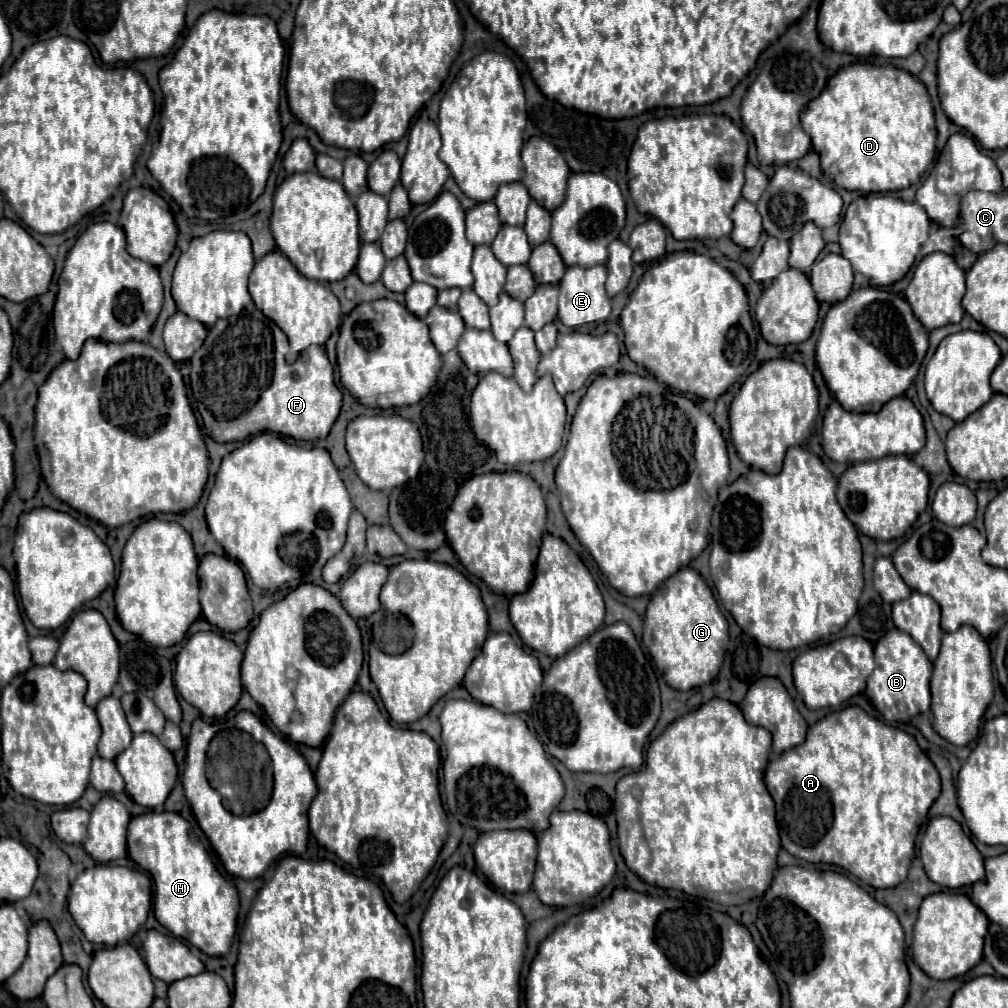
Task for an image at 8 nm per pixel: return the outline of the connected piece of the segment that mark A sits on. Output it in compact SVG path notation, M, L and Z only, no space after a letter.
M846 706L842 710L830 712L826 718L818 720L816 724L812 724L808 728L808 736L802 744L782 752L780 756L772 758L768 768L766 768L766 776L764 782L768 786L768 792L772 794L774 802L776 802L776 820L778 820L778 828L780 828L780 840L782 846L794 854L796 858L802 858L806 862L826 862L826 864L836 864L844 870L848 870L850 874L854 874L856 878L860 878L862 882L874 886L874 888L892 888L898 886L900 882L906 880L908 868L910 868L910 860L914 858L914 840L916 834L920 830L920 826L928 820L928 808L932 806L932 802L938 798L940 794L940 776L938 770L934 768L934 764L930 762L930 758L920 750L920 746L916 744L914 736L910 736L908 732L894 728L870 714L866 714L860 706Z

